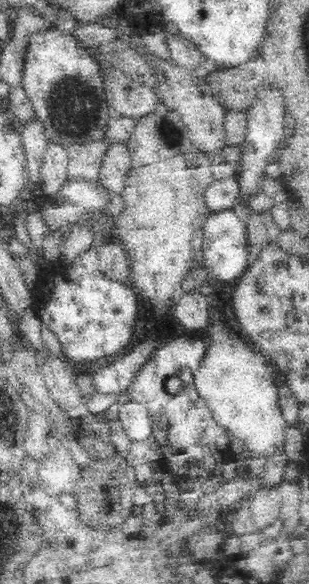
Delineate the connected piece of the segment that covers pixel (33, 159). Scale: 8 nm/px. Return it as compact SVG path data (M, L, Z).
M36 117L27 123L27 127L23 127L23 135L20 136L28 162L26 172L31 182L38 183L49 139L44 133L42 123Z

